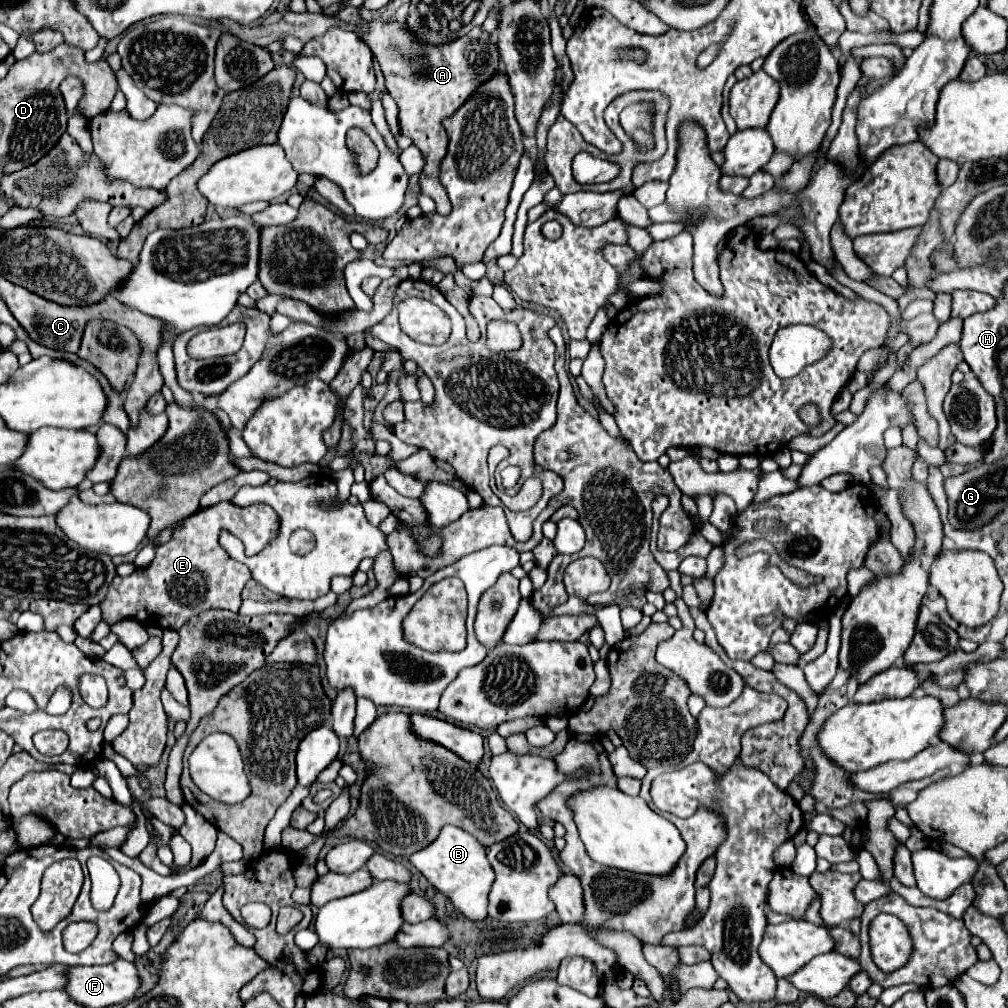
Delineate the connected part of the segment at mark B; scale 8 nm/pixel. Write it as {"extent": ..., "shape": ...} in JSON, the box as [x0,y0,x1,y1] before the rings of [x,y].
{"extent":[409,826,495,920],"shape":[[[445,826],[443,832],[439,834],[439,838],[429,844],[429,848],[423,848],[421,852],[415,852],[409,856],[409,862],[447,898],[451,900],[453,908],[467,920],[485,920],[487,918],[487,894],[489,894],[489,888],[495,880],[495,874],[493,874],[493,868],[485,856],[485,848],[467,832],[455,828],[455,826]]]}

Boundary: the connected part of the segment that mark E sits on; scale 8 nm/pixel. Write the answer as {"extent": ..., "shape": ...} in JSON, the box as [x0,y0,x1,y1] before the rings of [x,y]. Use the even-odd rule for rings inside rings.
{"extent":[99,504,251,630],"shape":[[[225,504],[195,512],[167,544],[157,548],[155,560],[149,566],[137,568],[129,576],[113,578],[105,600],[99,604],[103,622],[111,626],[133,618],[143,626],[179,630],[185,620],[211,608],[225,608],[237,614],[241,608],[241,590],[251,572],[221,548],[221,530],[225,530]]]}

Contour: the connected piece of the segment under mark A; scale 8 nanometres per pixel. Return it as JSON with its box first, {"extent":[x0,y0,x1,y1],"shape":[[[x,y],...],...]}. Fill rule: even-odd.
{"extent":[359,22,501,214],"shape":[[[371,22],[369,34],[359,36],[369,44],[377,62],[383,66],[381,70],[387,80],[385,84],[399,106],[401,134],[411,138],[413,146],[417,146],[423,154],[425,166],[419,174],[421,192],[435,200],[437,212],[445,214],[449,212],[451,204],[437,180],[437,164],[441,162],[441,156],[445,156],[447,146],[441,120],[453,114],[465,102],[465,96],[471,96],[473,90],[477,90],[481,80],[487,80],[487,76],[493,76],[493,72],[501,68],[497,48],[489,42],[489,34],[485,34],[481,28],[473,28],[467,36],[457,40],[457,44],[441,48],[441,52],[433,52],[433,46],[409,44],[409,36],[405,36],[403,24]]]}

